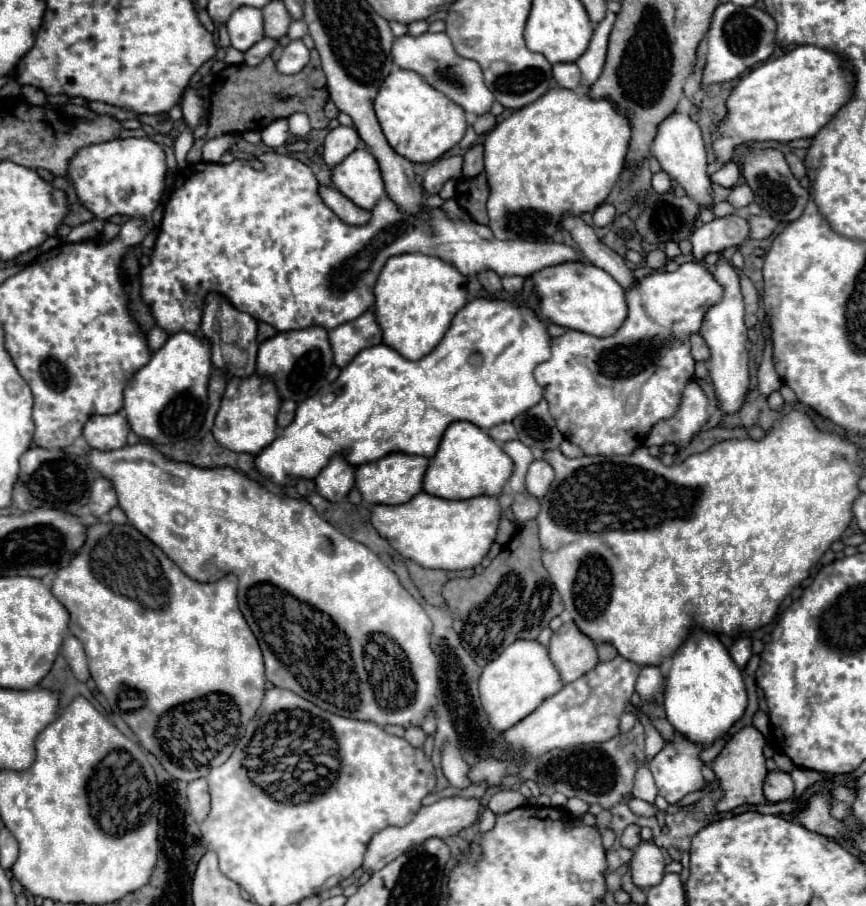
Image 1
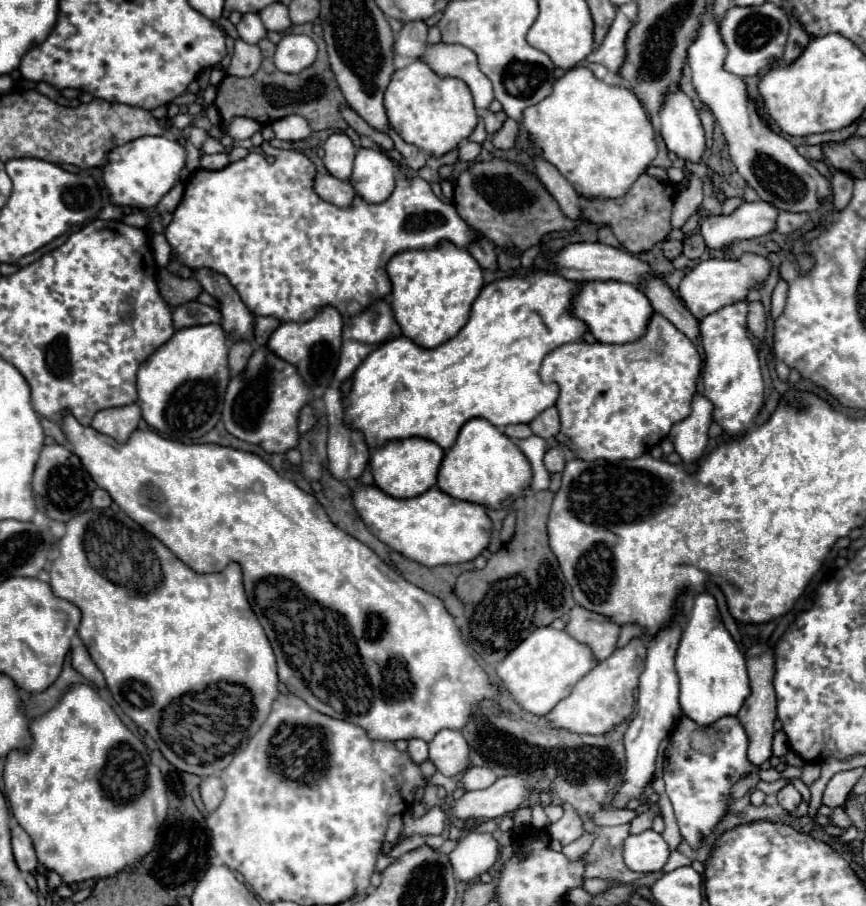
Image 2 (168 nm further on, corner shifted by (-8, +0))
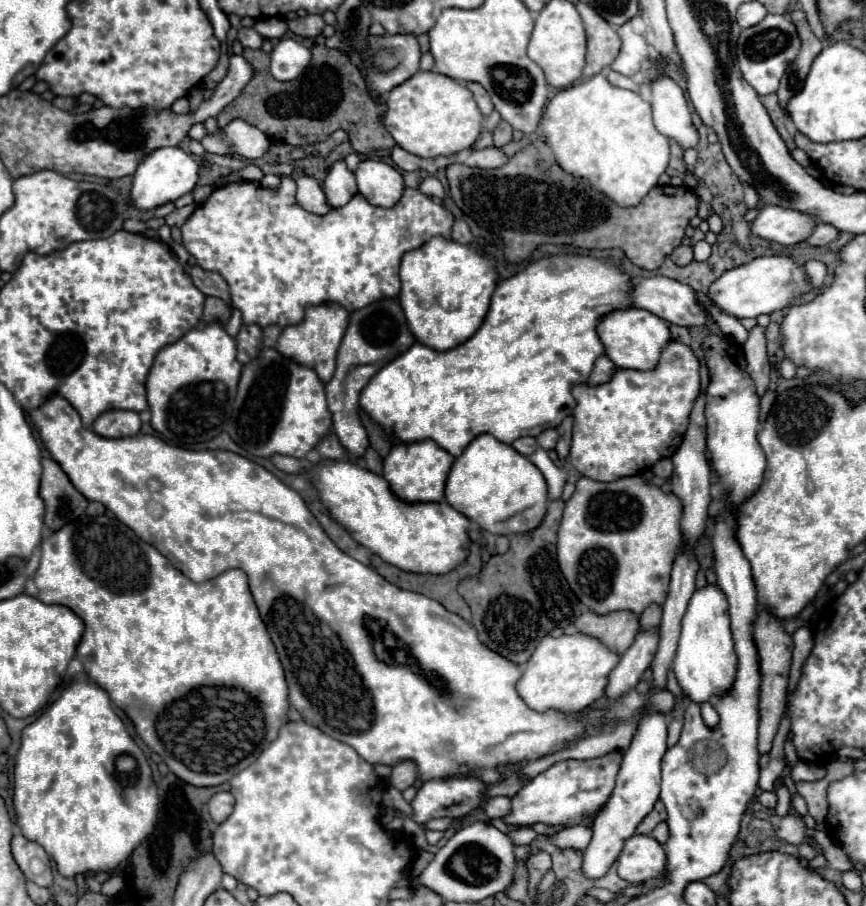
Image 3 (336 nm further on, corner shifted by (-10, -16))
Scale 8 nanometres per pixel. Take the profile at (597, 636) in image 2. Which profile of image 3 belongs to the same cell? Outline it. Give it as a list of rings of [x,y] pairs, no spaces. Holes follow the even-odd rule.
[[[588,610],[576,618],[576,628],[582,634],[602,640],[610,650],[624,654],[640,630],[640,618],[634,612],[620,610],[604,616]]]

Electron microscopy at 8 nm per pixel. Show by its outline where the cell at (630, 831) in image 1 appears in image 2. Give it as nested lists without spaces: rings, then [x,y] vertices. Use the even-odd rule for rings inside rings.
[[[650,810],[638,814],[632,822],[630,822],[630,834],[638,834],[638,832],[646,832],[652,828],[652,820],[654,820],[654,814]]]

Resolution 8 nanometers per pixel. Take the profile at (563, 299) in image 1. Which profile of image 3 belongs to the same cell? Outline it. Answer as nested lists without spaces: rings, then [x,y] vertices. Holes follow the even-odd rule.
[[[628,308],[628,310],[614,310],[598,326],[598,334],[602,344],[606,346],[606,356],[618,368],[634,368],[634,370],[654,370],[658,366],[662,350],[670,344],[672,334],[666,320],[654,316],[648,310]]]

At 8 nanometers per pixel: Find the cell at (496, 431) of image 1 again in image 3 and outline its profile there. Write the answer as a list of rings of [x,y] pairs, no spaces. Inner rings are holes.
[[[518,438],[518,440],[514,440],[512,442],[512,446],[520,452],[520,454],[524,454],[524,456],[530,456],[536,448],[538,448],[538,444],[536,444],[536,438]]]

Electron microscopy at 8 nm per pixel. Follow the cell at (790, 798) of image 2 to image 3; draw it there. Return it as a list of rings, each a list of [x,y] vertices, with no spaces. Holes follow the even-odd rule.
[[[788,814],[784,818],[770,816],[768,820],[772,822],[772,828],[774,828],[774,832],[776,832],[776,836],[780,840],[784,840],[788,844],[794,844],[794,846],[798,846],[798,844],[804,842],[804,838],[806,838],[806,826],[804,826],[802,818]]]

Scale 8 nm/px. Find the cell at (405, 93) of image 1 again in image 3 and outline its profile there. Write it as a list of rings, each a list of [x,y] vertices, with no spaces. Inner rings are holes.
[[[420,70],[388,94],[384,126],[396,144],[406,152],[422,158],[436,158],[470,148],[480,136],[482,118],[484,116],[480,114],[478,104],[472,92],[468,92],[466,84],[432,70]]]

